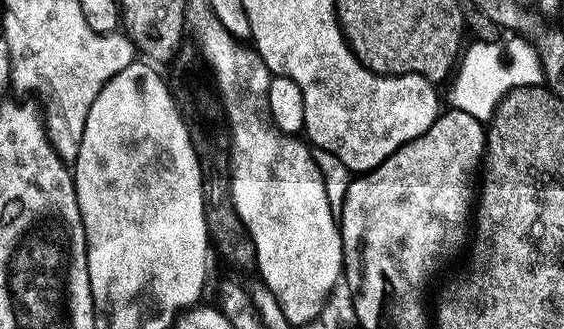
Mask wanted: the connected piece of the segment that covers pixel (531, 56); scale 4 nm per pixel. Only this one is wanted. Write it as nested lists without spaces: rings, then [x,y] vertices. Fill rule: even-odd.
[[[514,35],[509,39],[505,42],[505,45],[507,44],[505,49],[503,49],[505,45],[501,42],[484,44],[476,41],[472,43],[471,48],[469,46],[465,50],[450,93],[449,106],[453,110],[468,113],[469,116],[488,123],[493,119],[495,110],[506,95],[518,88],[538,87],[545,84],[542,59],[537,48],[523,36]],[[504,51],[507,61],[504,61]]]

